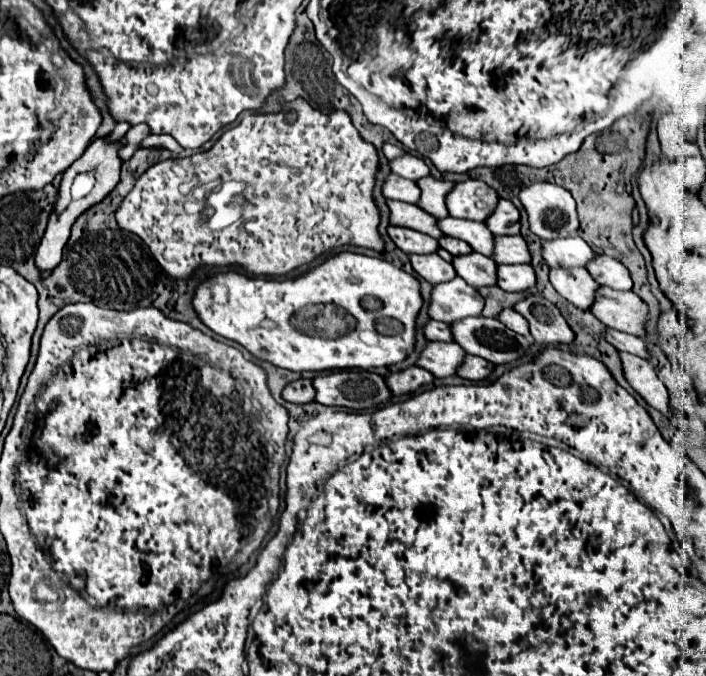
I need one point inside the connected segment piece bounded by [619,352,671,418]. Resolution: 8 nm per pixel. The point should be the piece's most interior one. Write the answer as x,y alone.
642,378

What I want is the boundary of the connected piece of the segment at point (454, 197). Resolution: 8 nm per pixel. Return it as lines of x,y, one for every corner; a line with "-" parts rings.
467,180
453,186
445,198
445,204
449,216
453,218
485,222
485,218
495,210
497,200
499,196
491,186
481,180

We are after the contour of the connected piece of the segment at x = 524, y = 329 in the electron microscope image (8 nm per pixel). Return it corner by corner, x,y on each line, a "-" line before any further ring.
509,308
509,310
501,310
499,320
501,320
509,330
513,330
513,332
517,332
517,334
523,334
523,336
529,336
527,320
525,320
521,314
517,314
513,308

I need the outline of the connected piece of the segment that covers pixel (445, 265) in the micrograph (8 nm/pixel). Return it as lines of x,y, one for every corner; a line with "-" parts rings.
411,254
409,260
411,260
413,270
421,278
425,278
427,282
431,282
433,286
441,284
441,282
449,282
449,280
453,280
457,276
455,270
453,270
453,266
449,262
445,262
439,254
425,254
425,256

